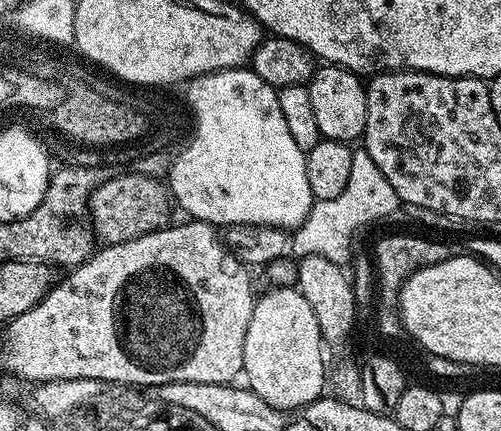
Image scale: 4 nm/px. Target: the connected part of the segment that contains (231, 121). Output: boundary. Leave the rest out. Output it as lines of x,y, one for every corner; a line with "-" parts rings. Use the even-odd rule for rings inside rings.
240,66
238,68
227,68
223,72
210,72
208,76
196,76
194,80
186,85
189,100
192,103
194,112
194,129
189,143
182,149
180,158
176,163
174,172
170,174
169,192
175,200
188,213
190,219
203,220
212,226
230,226
232,224
260,224
261,226
273,226
284,230
294,230
309,214
313,203
313,197
309,190
309,178
305,178
305,162
307,157
293,142
289,135
289,128
285,126
285,118
281,118
281,102
279,101
278,91
270,88
259,75
251,71
250,67

